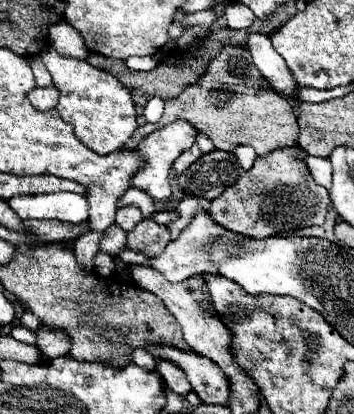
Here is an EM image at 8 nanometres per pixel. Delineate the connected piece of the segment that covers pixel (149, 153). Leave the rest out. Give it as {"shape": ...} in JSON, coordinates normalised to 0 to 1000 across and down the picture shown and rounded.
{"shape":[[[494,292],[489,302],[472,302],[460,312],[444,312],[432,316],[427,326],[415,326],[393,355],[381,360],[393,370],[393,384],[398,384],[398,399],[387,408],[387,423],[376,418],[370,428],[370,452],[387,452],[398,461],[410,461],[415,471],[427,471],[432,481],[444,486],[460,486],[460,481],[477,481],[483,476],[483,447],[477,447],[477,413],[483,413],[483,399],[489,389],[517,370],[528,365],[545,345],[551,345],[551,307],[534,302],[528,292]]]}

